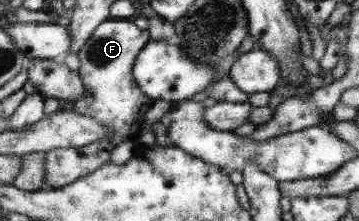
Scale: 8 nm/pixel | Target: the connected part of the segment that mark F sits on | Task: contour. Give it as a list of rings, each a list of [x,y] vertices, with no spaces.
[[[108,19],[87,39],[83,49],[78,51],[78,72],[86,90],[74,102],[72,109],[102,123],[109,133],[109,141],[115,146],[139,135],[146,112],[154,102],[138,87],[133,76],[137,56],[150,39],[149,30],[138,28],[131,19]]]

